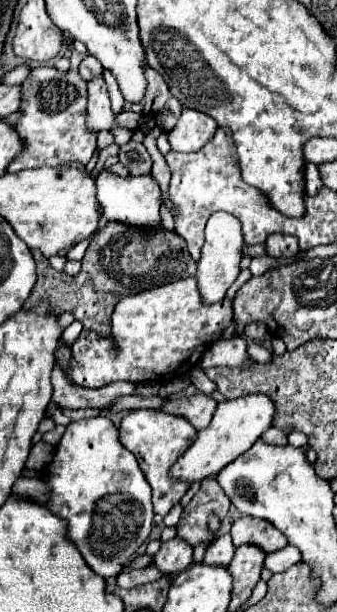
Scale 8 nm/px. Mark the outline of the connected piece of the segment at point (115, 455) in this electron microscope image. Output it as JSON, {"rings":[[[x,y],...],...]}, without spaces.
{"rings":[[[103,416],[83,418],[79,422],[71,422],[55,448],[53,462],[47,468],[45,480],[51,486],[51,502],[47,502],[49,510],[69,522],[67,534],[81,550],[85,562],[99,576],[117,576],[123,566],[135,556],[137,548],[149,536],[153,528],[153,506],[151,506],[151,488],[145,480],[137,458],[129,452],[119,440],[119,428]]]}

